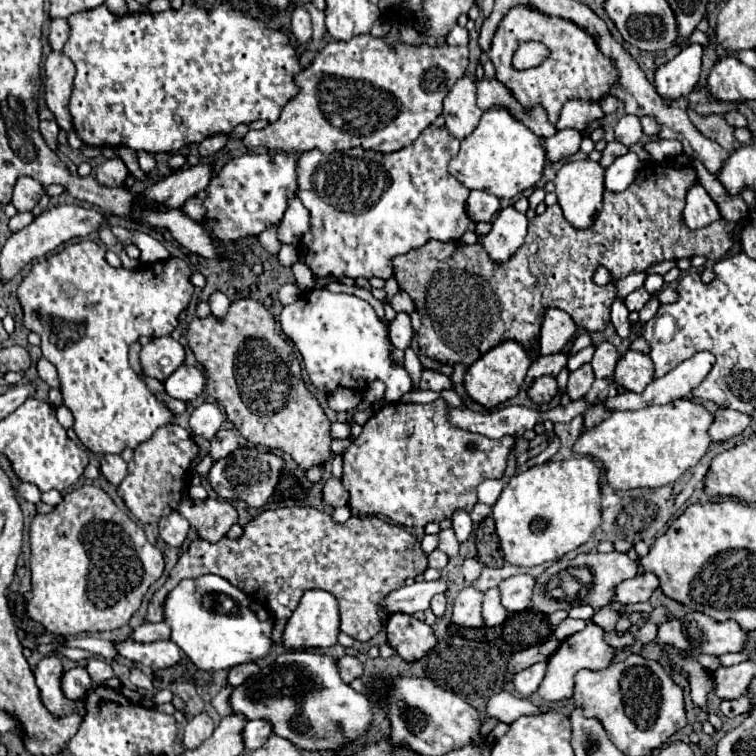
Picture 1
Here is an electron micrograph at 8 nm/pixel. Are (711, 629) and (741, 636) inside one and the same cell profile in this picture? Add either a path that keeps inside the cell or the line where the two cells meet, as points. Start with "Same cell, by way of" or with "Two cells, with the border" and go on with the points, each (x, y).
Same cell, by way of (726, 635)

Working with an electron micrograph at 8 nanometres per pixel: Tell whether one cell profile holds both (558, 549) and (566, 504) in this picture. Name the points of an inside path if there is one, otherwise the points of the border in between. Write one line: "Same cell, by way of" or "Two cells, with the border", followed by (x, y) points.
Same cell, by way of (560, 527)

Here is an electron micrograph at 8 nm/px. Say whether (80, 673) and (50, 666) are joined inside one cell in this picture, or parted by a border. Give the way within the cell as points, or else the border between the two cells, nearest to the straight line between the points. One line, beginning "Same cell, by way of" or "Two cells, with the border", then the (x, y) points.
Two cells, with the border (63, 672), (61, 681), (63, 693), (69, 699), (72, 700), (85, 699)

